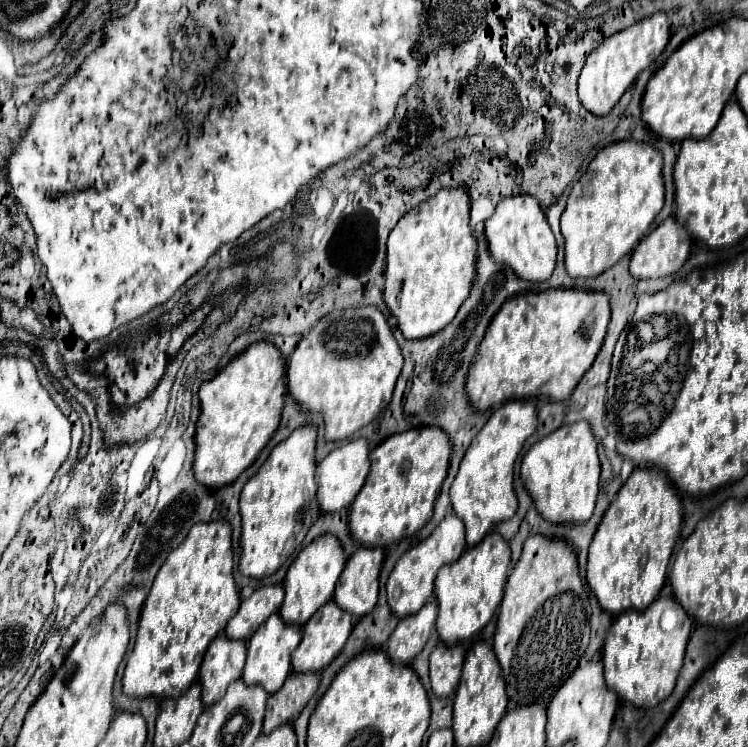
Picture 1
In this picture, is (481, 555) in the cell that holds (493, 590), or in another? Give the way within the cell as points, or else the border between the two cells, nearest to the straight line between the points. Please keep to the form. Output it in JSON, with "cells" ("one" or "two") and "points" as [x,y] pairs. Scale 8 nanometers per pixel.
{"cells":"one","points":[[491,588]]}

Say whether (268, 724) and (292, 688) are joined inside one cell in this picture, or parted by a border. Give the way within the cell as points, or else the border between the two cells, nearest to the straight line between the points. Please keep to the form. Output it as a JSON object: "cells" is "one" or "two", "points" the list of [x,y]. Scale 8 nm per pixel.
{"cells":"one","points":[[281,704]]}

